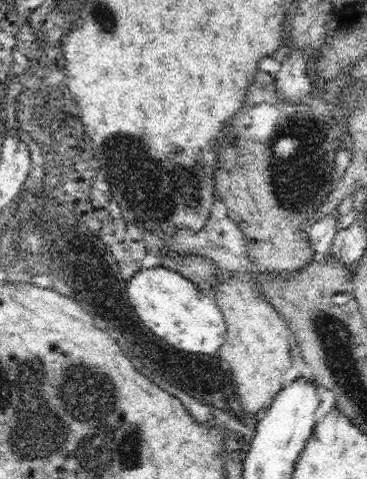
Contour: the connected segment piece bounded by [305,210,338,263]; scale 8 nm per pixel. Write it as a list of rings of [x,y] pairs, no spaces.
[[[334,210],[305,229],[305,236],[308,236],[309,245],[312,245],[312,249],[314,249],[314,259],[318,262],[324,262],[329,254],[333,238],[338,232],[336,226],[332,225],[338,222],[337,219],[338,211]]]

